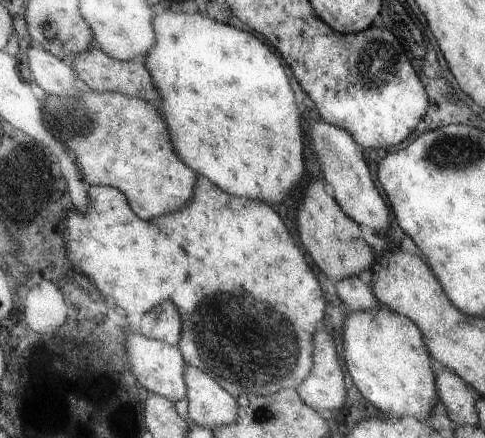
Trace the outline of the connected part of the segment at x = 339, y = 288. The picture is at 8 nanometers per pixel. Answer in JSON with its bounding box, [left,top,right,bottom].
[333,276,380,312]

